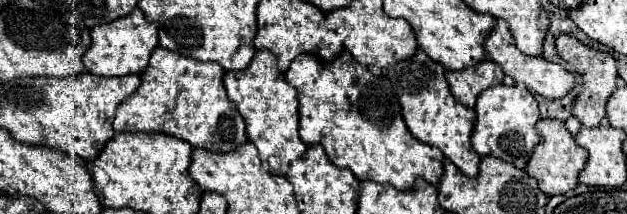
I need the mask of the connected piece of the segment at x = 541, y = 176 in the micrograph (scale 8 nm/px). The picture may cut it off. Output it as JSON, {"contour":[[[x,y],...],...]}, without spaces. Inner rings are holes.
{"contour":[[[539,120],[537,130],[543,136],[543,142],[535,148],[529,164],[527,164],[527,174],[531,174],[537,182],[539,188],[549,194],[565,194],[573,190],[579,184],[579,172],[583,170],[587,162],[587,150],[583,150],[579,144],[575,144],[575,138],[571,132],[565,128],[565,122],[561,120]]]}

